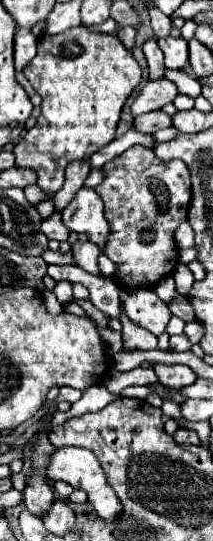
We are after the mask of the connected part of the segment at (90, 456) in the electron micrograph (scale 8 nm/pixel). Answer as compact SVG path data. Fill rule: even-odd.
M59 448L53 456L51 456L51 464L47 468L47 476L51 482L57 480L65 480L69 482L73 488L81 488L87 492L87 500L89 504L95 508L95 512L105 518L105 520L113 520L123 508L119 498L115 496L115 492L111 492L109 484L107 484L107 476L99 464L99 460L95 458L95 454L87 448Z

